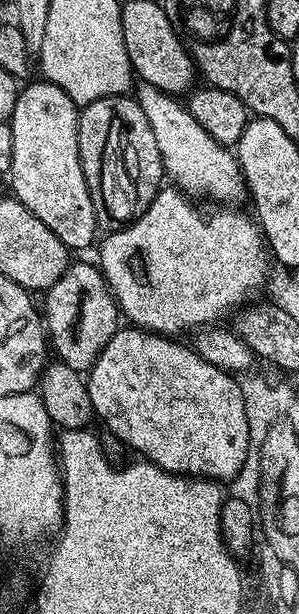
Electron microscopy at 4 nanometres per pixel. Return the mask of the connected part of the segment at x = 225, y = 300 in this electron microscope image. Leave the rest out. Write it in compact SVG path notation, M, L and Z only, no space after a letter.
M161 187L154 202L150 202L139 218L124 225L119 232L108 232L105 240L99 241L98 267L116 298L117 308L125 321L145 332L176 338L181 335L179 332L215 325L223 321L220 320L223 316L231 317L237 309L247 305L269 279L270 258L264 238L259 224L249 213L247 216L244 212L235 212L232 206L216 206L213 212L199 212L191 202L180 188Z

